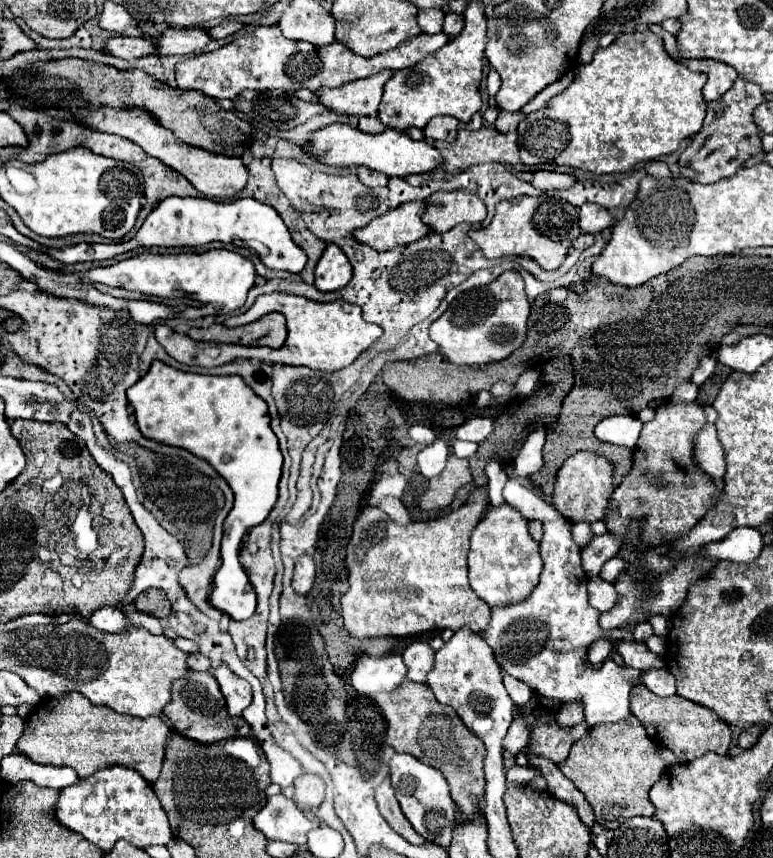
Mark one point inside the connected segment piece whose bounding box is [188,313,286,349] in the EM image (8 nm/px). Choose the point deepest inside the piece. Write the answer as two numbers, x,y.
270,330

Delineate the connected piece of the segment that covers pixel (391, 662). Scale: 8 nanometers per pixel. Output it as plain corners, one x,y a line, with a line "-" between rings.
362,655
352,673
352,685
360,695
372,695
380,691
390,691
406,681
406,665
402,655
368,657

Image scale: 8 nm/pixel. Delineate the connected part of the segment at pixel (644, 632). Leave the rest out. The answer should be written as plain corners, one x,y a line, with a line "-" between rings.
640,621
636,627
634,627
634,639
636,641
646,641
648,637
652,637
654,635
654,631
652,631
652,625
648,623
648,621

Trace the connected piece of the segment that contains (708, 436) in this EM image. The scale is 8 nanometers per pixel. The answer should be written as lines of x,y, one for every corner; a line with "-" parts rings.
706,425
696,437
696,463
714,479
724,475
724,447
714,425

